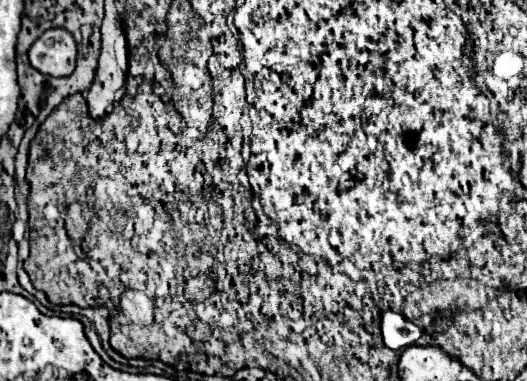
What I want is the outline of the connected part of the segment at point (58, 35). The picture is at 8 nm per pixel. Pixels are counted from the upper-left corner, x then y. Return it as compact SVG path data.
M51 28L41 34L31 50L29 60L35 70L47 76L69 76L75 70L77 44L65 28Z

